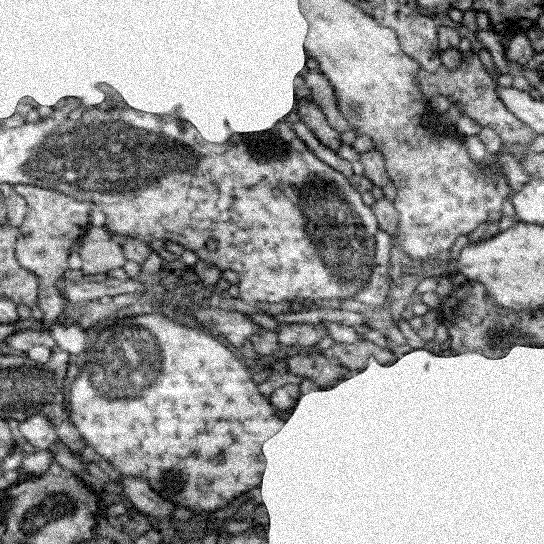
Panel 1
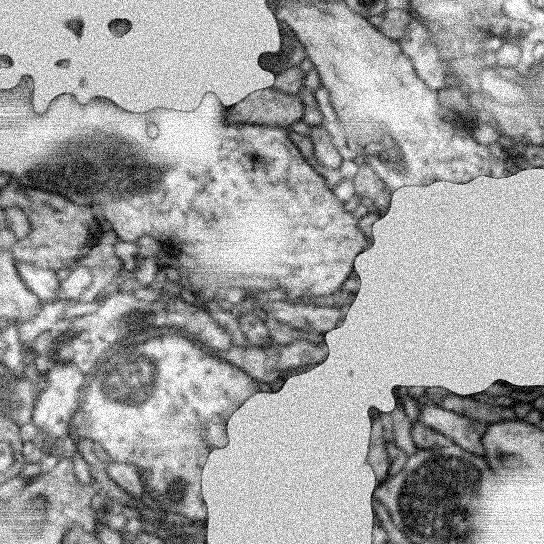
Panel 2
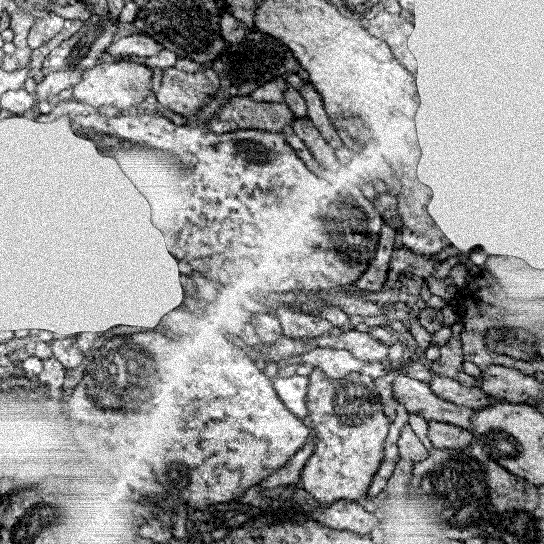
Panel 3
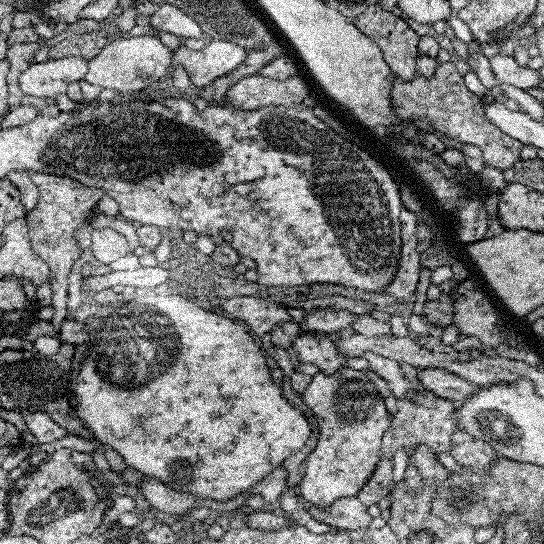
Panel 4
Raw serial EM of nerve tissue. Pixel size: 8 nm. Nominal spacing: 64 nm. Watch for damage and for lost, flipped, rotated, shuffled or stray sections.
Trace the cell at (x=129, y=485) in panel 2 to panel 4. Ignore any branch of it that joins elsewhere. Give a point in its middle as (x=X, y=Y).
(x=160, y=496)

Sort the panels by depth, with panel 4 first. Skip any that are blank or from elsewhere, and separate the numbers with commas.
4, 1, 3, 2

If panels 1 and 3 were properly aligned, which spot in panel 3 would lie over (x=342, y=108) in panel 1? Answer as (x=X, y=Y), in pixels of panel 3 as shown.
(x=336, y=117)

